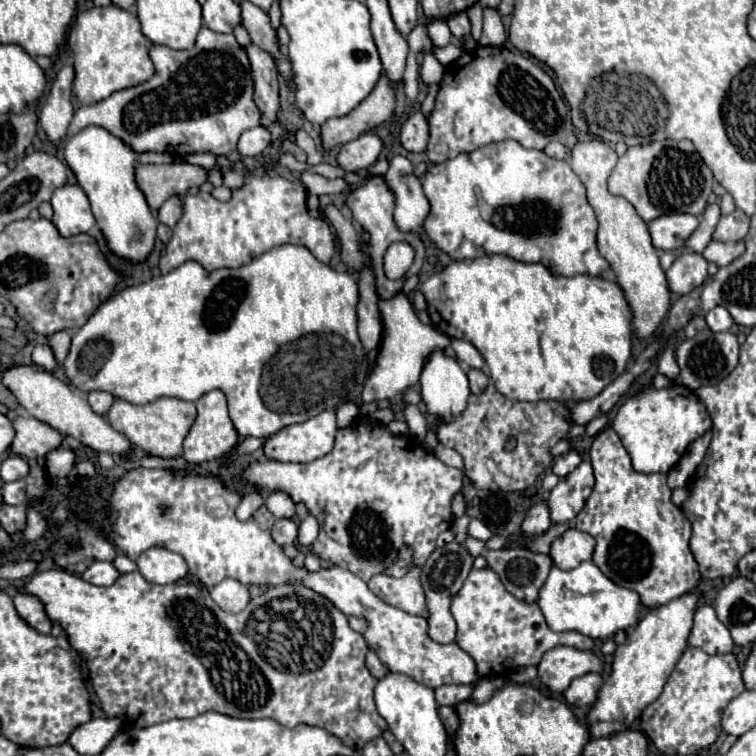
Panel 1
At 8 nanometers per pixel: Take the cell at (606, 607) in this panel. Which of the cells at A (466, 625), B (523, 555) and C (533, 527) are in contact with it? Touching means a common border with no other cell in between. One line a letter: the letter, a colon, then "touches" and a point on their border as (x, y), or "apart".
A: touches (563, 631)
B: touches (543, 583)
C: apart

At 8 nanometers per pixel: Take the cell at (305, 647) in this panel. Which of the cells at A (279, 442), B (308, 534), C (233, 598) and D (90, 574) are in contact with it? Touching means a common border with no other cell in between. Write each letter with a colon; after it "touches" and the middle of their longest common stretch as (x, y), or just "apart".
A: apart
B: apart
C: touches (222, 608)
D: touches (98, 585)

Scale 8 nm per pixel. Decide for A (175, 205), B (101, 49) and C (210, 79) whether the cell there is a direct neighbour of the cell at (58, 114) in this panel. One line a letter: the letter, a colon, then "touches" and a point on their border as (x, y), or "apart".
A: apart
B: touches (72, 80)
C: touches (71, 121)

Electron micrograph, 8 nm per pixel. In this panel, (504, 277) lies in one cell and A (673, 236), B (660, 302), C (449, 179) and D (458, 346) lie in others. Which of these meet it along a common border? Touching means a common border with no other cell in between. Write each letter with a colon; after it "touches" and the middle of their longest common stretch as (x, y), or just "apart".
A: apart
B: touches (627, 302)
C: touches (529, 262)
D: touches (474, 347)

